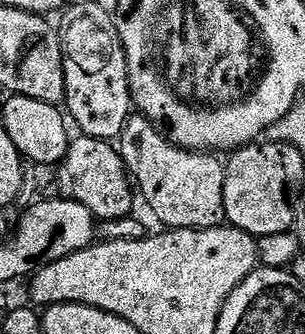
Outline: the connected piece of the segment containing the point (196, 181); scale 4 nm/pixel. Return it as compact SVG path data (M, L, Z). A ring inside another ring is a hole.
M130 114L125 123L119 140L121 160L135 184L136 190L145 198L147 206L153 210L153 215L165 229L182 231L195 229L206 231L212 227L222 226L226 222L225 206L223 205L223 185L225 184L225 163L216 154L208 151L189 151L186 147L175 145L166 137L161 128L156 127L146 115Z

